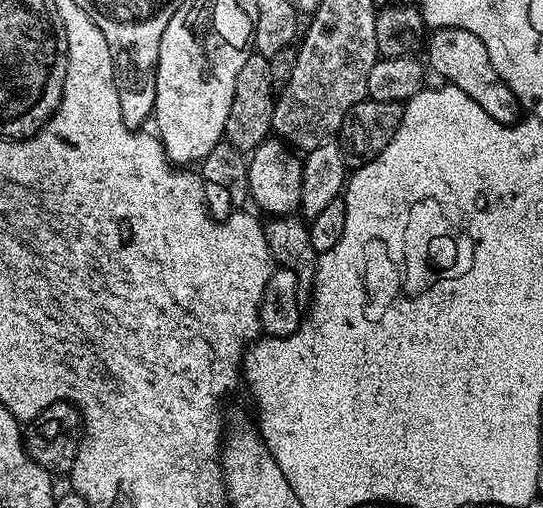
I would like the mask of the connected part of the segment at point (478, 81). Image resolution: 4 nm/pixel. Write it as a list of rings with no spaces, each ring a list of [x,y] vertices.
[[[438,28],[427,33],[426,52],[427,48],[426,64],[431,71],[433,68],[438,75],[445,76],[443,79],[447,83],[462,90],[462,94],[474,98],[474,102],[478,102],[478,106],[482,106],[482,110],[486,110],[490,118],[494,118],[500,124],[516,123],[518,105],[510,86],[506,86],[498,70],[494,70],[490,62],[490,54],[486,54],[486,46],[482,46],[482,38],[478,38],[478,34],[470,34],[470,30],[461,28]]]

